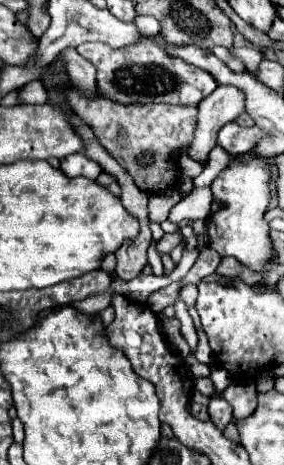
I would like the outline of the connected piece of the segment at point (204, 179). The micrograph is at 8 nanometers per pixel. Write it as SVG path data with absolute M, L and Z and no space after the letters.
M219 145L211 151L211 157L203 169L203 173L199 177L195 177L195 187L207 187L211 185L211 181L217 177L217 173L221 173L231 161L235 159L247 159L249 155L239 155L239 157L231 157L229 153L223 153L223 149L219 149Z

